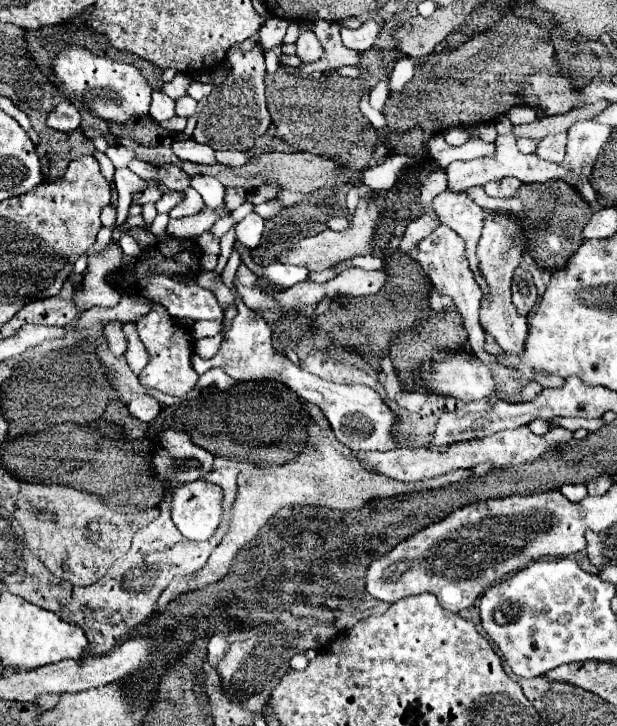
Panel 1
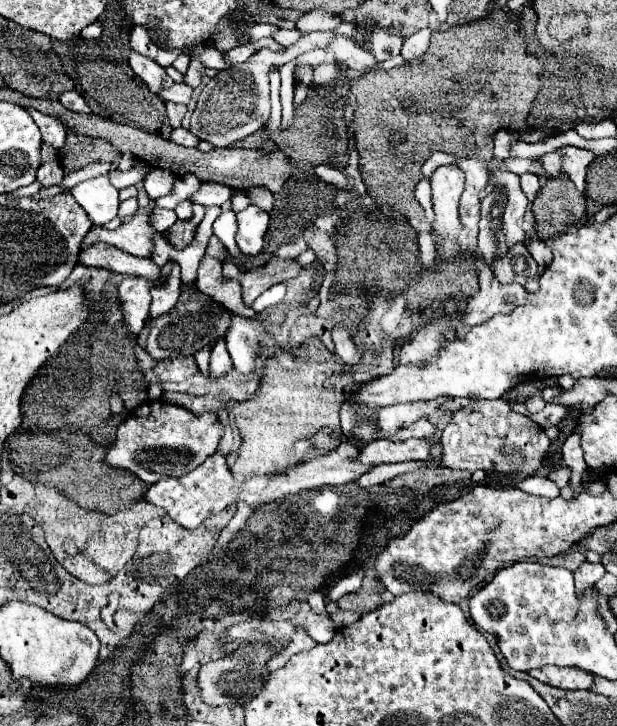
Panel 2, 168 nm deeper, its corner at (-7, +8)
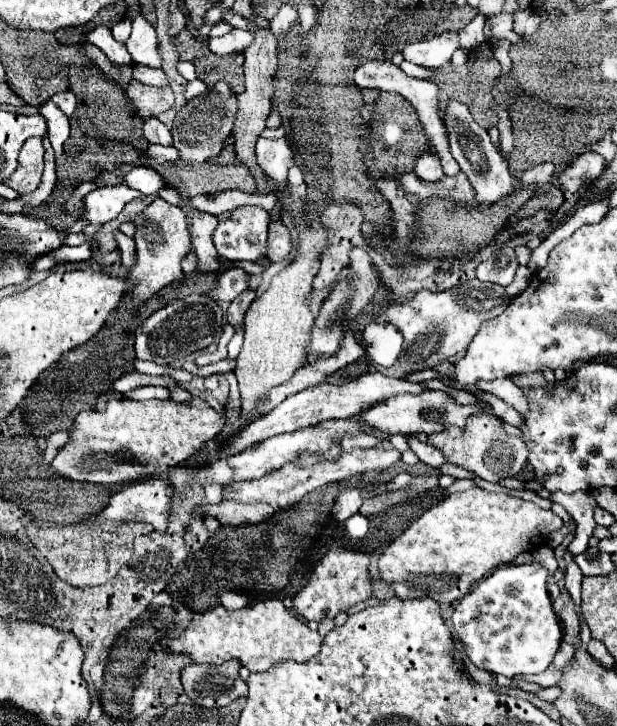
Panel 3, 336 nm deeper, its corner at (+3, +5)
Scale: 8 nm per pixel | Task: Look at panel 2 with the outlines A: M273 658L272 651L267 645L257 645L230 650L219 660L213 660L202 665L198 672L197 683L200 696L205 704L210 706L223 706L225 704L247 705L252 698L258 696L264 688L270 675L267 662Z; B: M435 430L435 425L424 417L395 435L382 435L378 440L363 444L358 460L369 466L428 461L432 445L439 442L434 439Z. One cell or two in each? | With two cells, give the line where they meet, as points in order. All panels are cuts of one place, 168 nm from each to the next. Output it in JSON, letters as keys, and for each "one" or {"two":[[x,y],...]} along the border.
{"A":"one","B":{"two":[[386,436],[394,440],[403,440],[410,437],[429,438],[433,443]]}}

